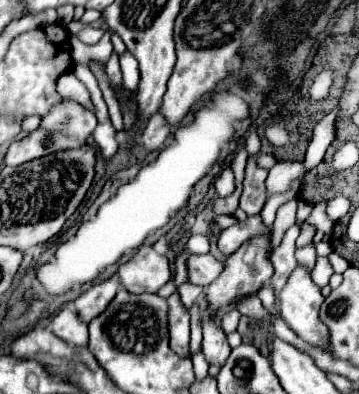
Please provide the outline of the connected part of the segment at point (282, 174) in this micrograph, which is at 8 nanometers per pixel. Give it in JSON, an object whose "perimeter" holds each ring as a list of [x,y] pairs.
{"perimeter":[[[276,162],[274,170],[270,168],[270,176],[266,178],[268,194],[286,192],[290,184],[300,176],[304,164],[302,162]]]}

